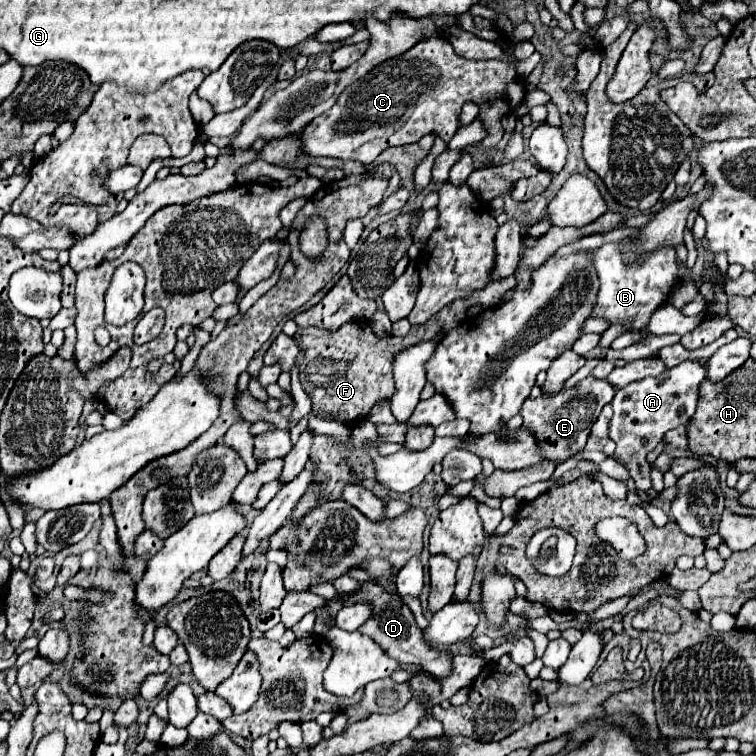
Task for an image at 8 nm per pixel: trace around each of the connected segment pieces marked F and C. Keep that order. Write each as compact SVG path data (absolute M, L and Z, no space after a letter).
M515 275L506 279L490 282L483 290L474 292L465 300L455 300L451 306L445 306L437 316L431 316L421 326L411 326L409 334L403 338L379 338L373 332L371 322L347 322L339 330L321 330L321 328L303 328L301 342L297 342L305 350L305 360L301 364L299 380L303 390L309 394L313 402L315 412L333 412L337 414L337 420L351 422L351 420L363 420L371 406L383 398L389 398L395 392L393 382L393 354L399 350L419 342L419 340L431 340L437 332L449 332L459 322L465 320L467 308L474 304L480 304L485 309L499 304L499 298L509 289L515 288L517 280Z
M433 36L417 42L405 54L395 56L383 62L381 66L375 66L365 78L347 86L347 90L343 90L335 106L327 114L321 114L303 130L303 152L313 158L331 156L341 160L357 160L369 166L389 146L413 144L413 142L419 142L421 136L431 132L437 132L445 142L449 142L455 136L457 128L461 126L459 114L463 110L463 104L467 102L473 102L479 106L479 120L487 130L487 136L481 142L477 142L475 148L491 150L501 142L505 134L501 126L501 118L505 114L515 112L521 106L521 98L523 98L523 82L517 80L517 72L507 62L461 58L455 54L447 38Z

